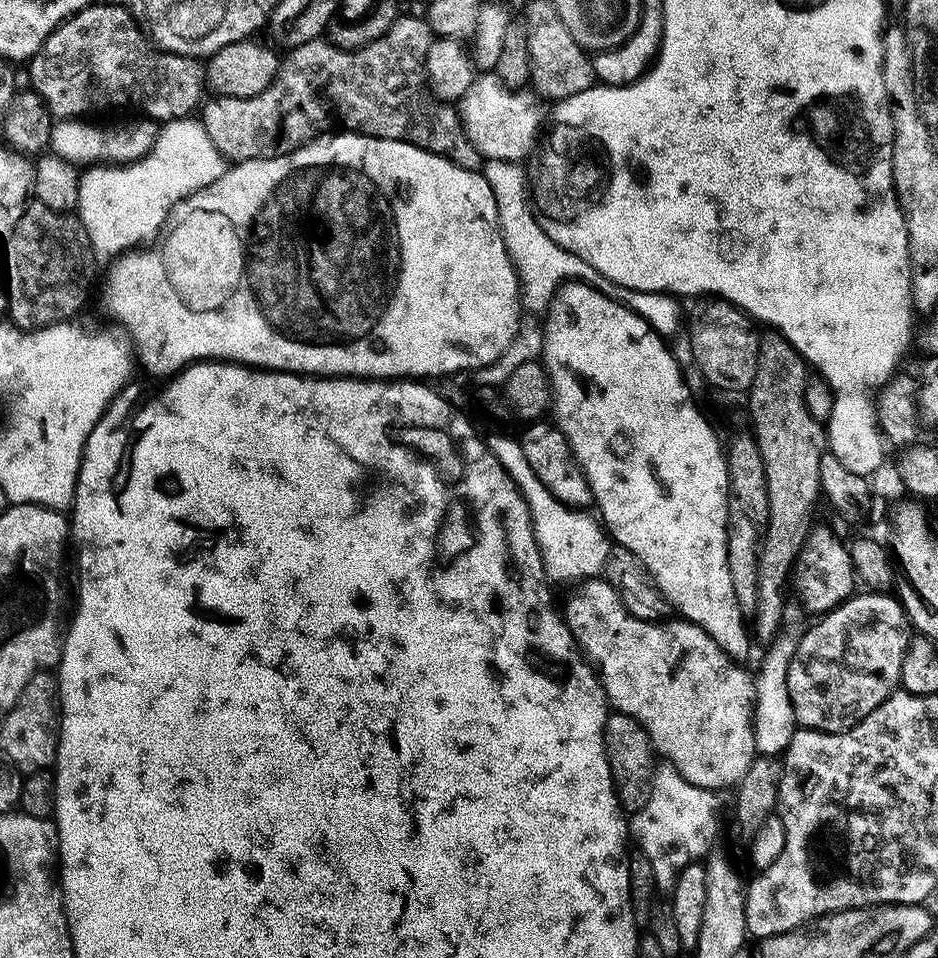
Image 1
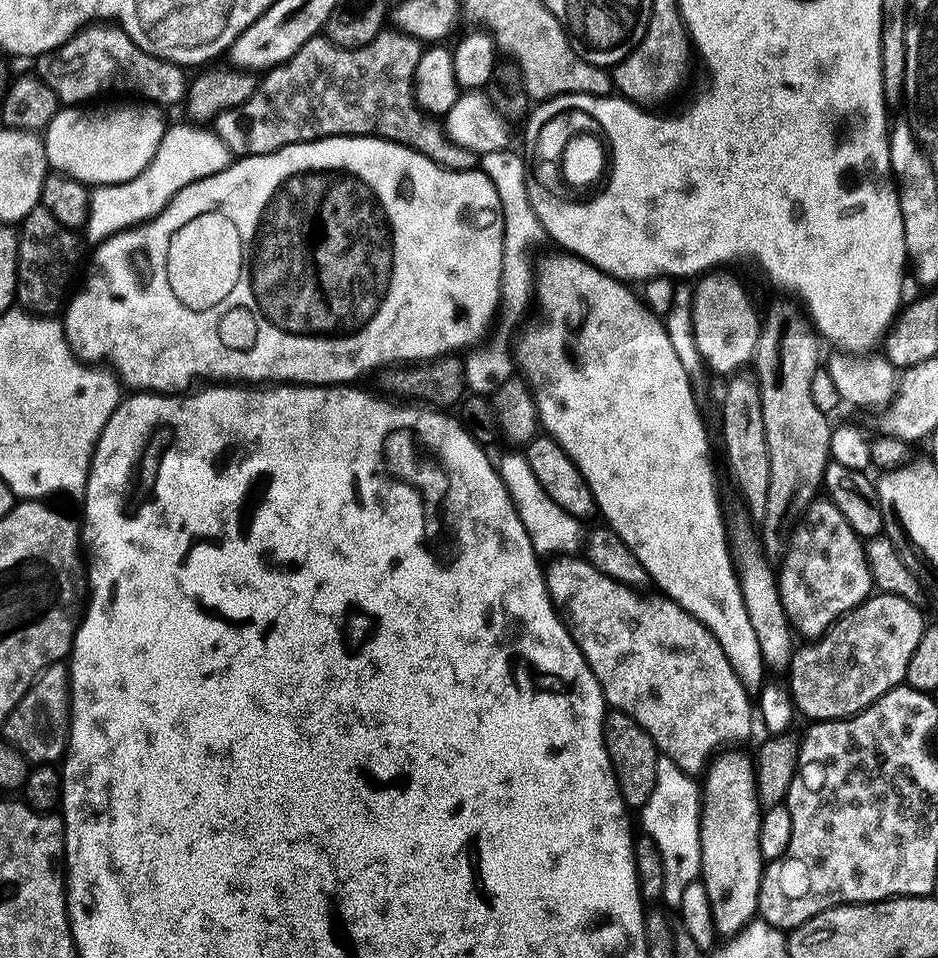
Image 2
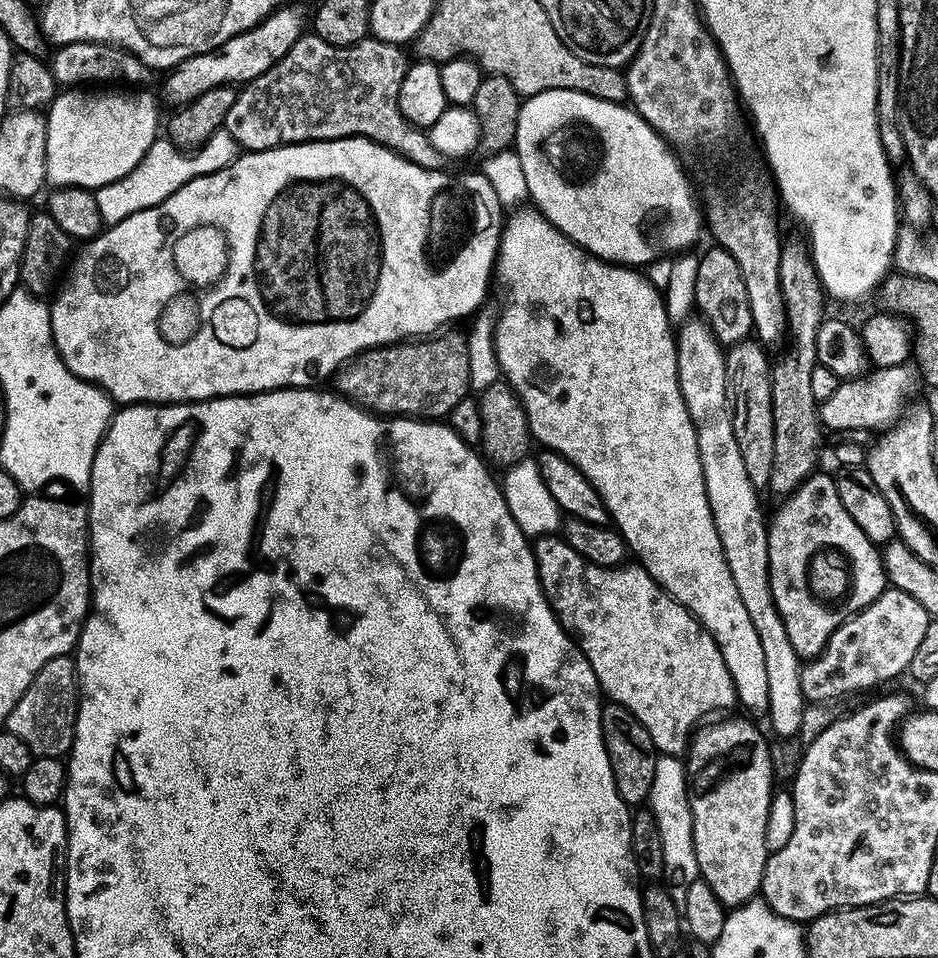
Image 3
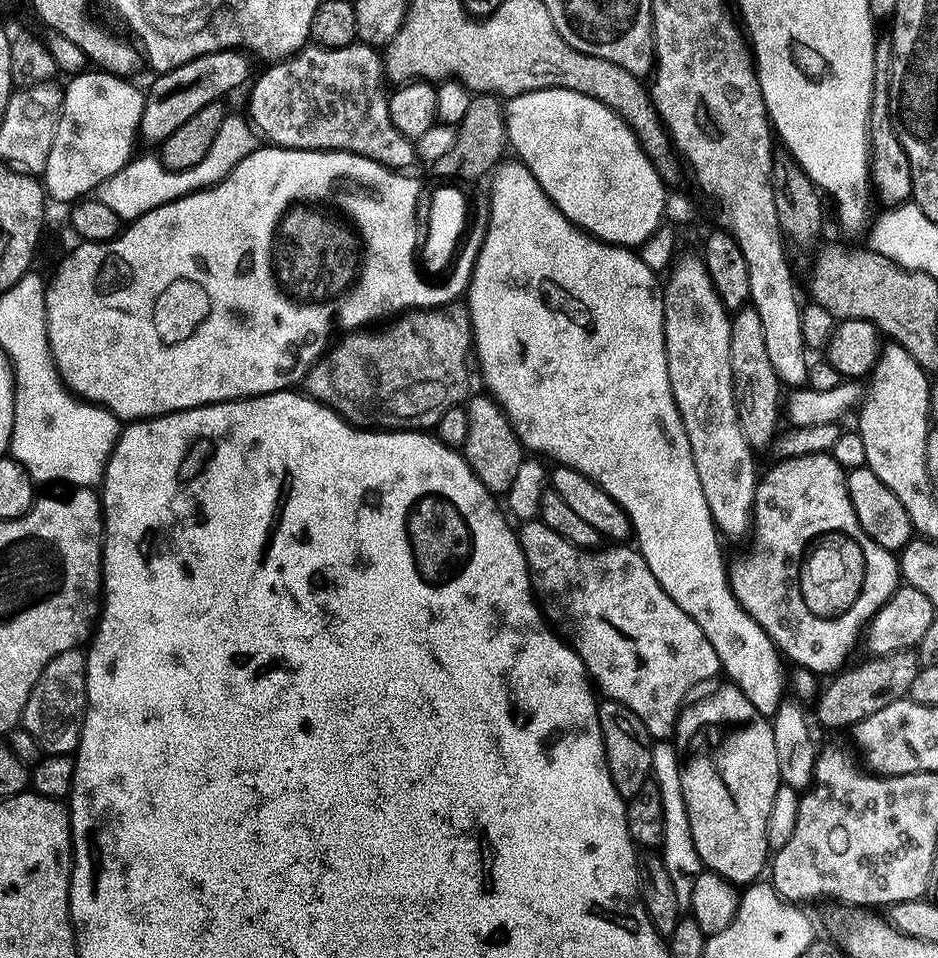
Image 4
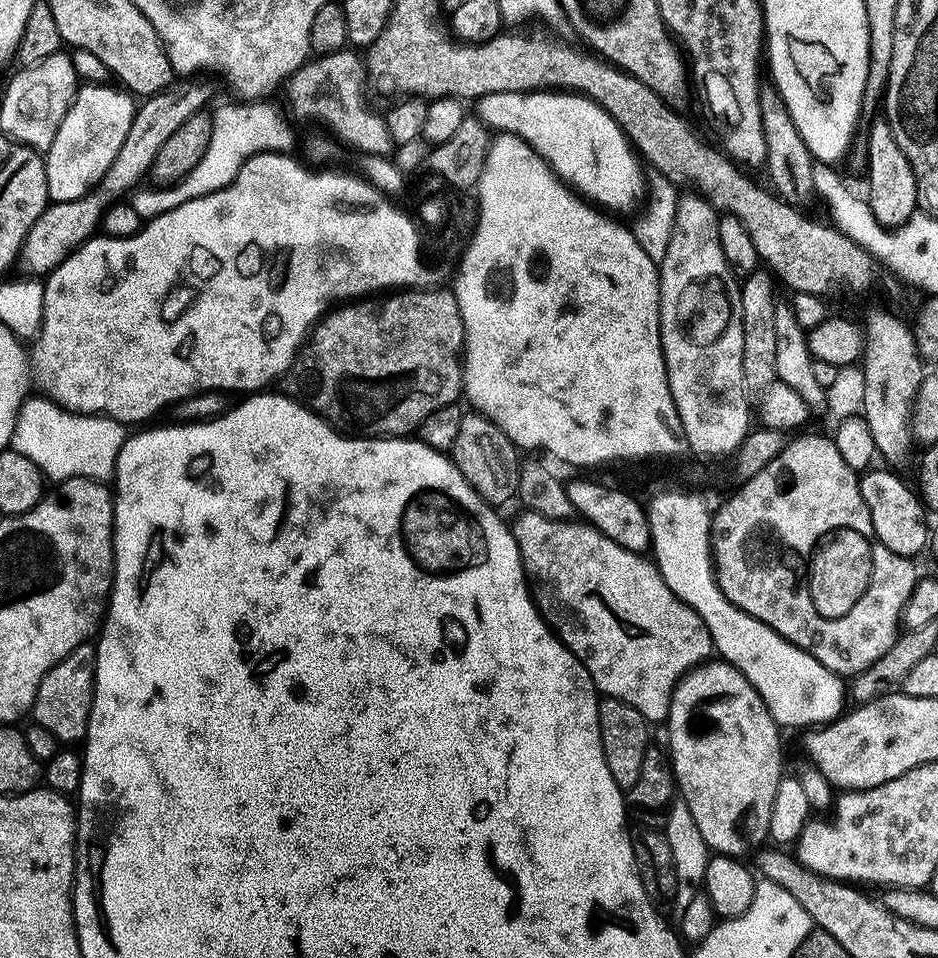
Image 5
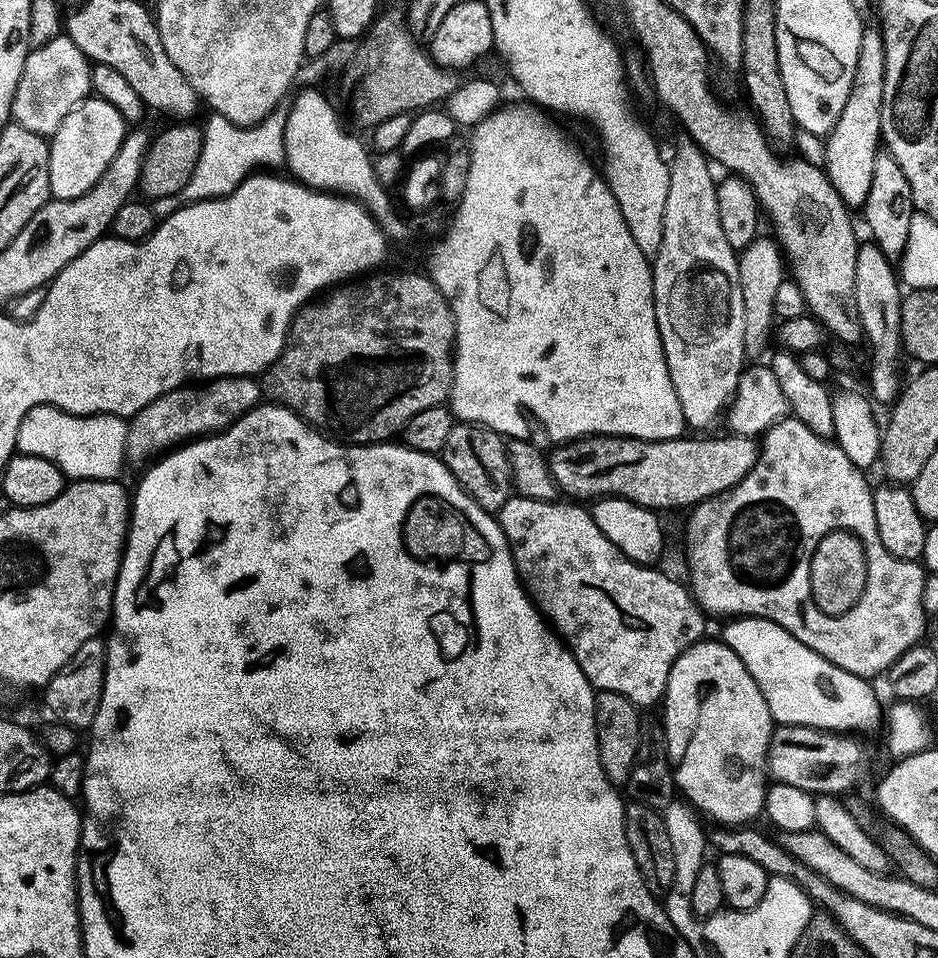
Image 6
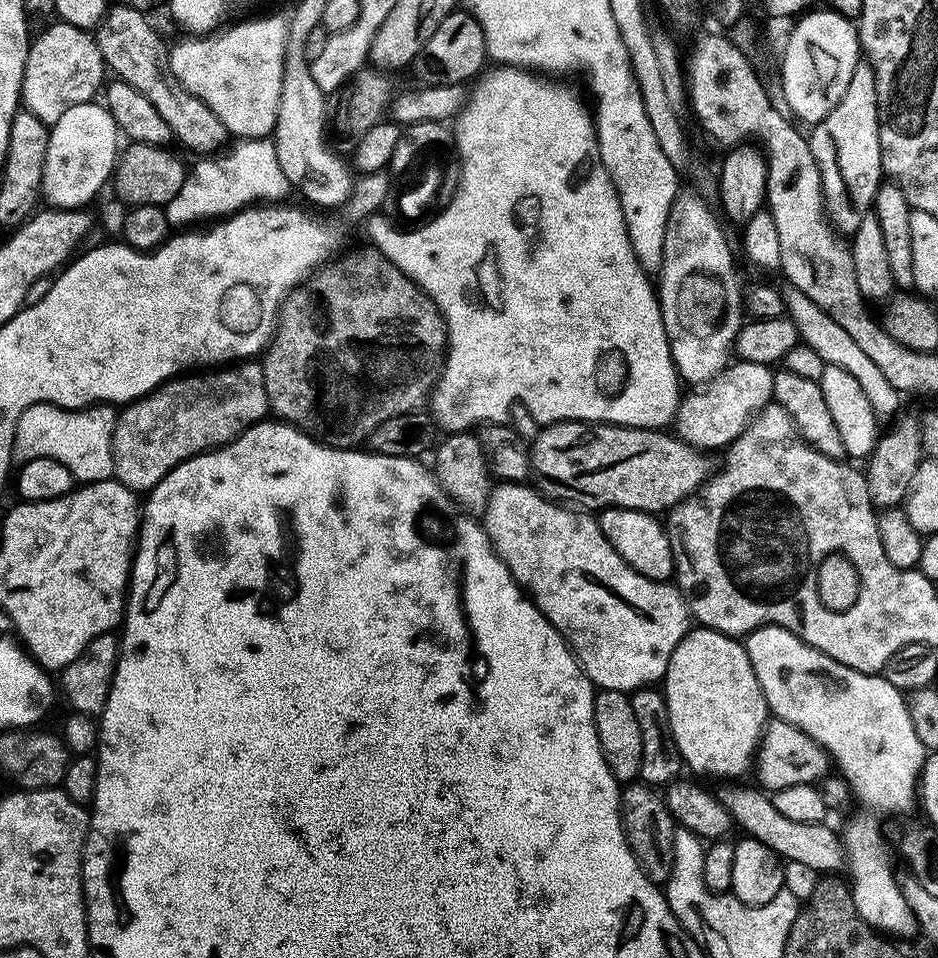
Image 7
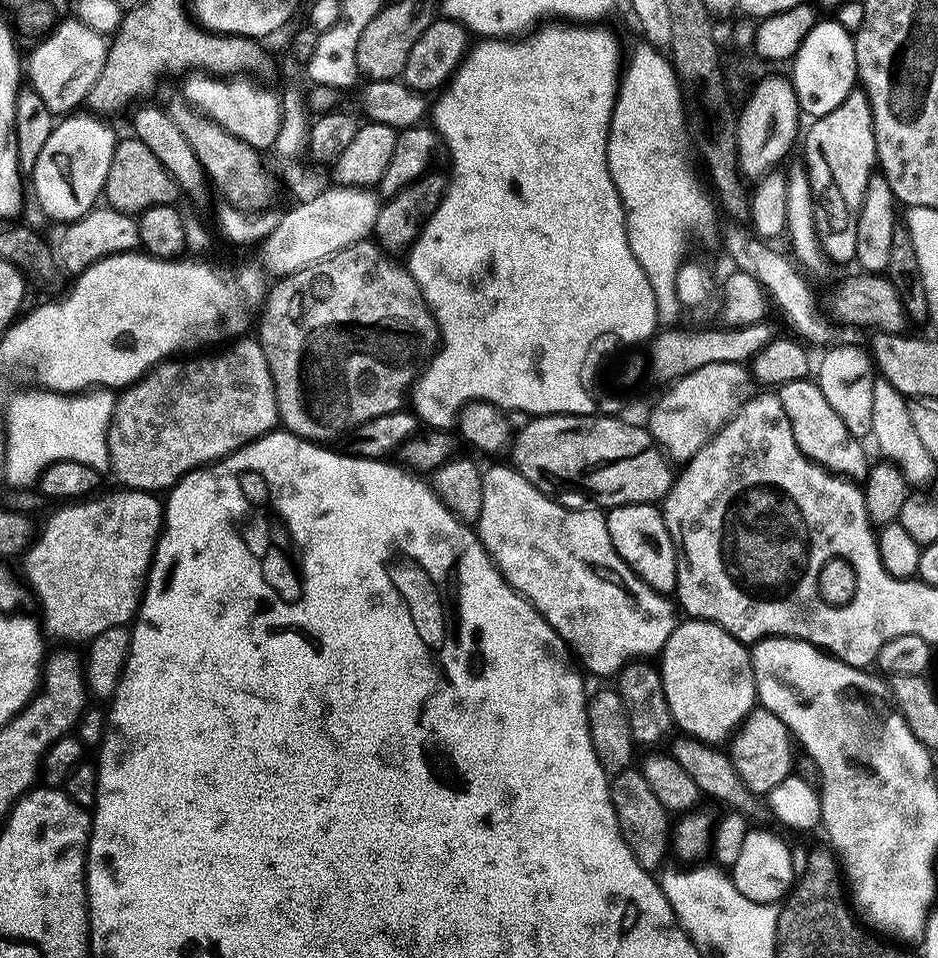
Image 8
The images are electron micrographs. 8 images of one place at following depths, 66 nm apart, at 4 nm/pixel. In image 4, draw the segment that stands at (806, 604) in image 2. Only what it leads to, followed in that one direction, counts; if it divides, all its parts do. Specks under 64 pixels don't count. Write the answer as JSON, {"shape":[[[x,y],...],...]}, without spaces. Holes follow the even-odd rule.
{"shape":[[[832,454],[795,456],[793,460],[781,460],[775,466],[777,468],[770,469],[765,476],[763,473],[762,479],[756,485],[754,535],[751,537],[751,540],[753,539],[752,553],[745,560],[731,565],[732,593],[736,595],[740,605],[756,619],[758,626],[762,626],[762,630],[766,630],[766,634],[781,653],[789,661],[792,659],[797,664],[795,666],[797,669],[813,674],[821,674],[820,672],[836,674],[845,667],[843,664],[851,658],[856,643],[859,640],[861,643],[862,629],[880,611],[882,597],[893,596],[897,588],[901,587],[900,566],[896,562],[885,566],[884,572],[888,575],[888,581],[881,588],[876,578],[869,579],[866,591],[860,598],[858,610],[850,611],[845,616],[838,616],[834,620],[823,620],[814,615],[810,606],[806,606],[806,598],[802,598],[802,590],[800,589],[802,557],[809,551],[810,545],[819,541],[822,536],[843,534],[856,538],[861,535],[858,514],[854,510],[854,502],[850,502],[848,472]]]}

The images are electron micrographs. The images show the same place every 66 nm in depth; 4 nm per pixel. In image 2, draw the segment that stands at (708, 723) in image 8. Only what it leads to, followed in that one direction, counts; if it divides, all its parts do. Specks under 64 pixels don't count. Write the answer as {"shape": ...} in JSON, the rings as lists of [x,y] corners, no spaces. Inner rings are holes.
{"shape":[[[740,750],[721,751],[702,776],[700,872],[706,894],[710,894],[714,926],[724,938],[736,936],[757,919],[766,867],[760,850],[762,807],[756,789],[756,766],[751,755],[736,751]]]}

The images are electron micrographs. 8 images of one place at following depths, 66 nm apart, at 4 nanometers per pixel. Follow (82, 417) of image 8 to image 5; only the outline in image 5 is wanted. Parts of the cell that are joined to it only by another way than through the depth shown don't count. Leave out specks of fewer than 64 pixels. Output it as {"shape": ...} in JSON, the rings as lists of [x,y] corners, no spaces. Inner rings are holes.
{"shape":[[[48,398],[29,399],[20,411],[20,417],[16,423],[16,433],[12,439],[12,448],[18,454],[25,455],[30,461],[41,468],[49,481],[63,482],[74,478],[86,478],[87,480],[107,481],[115,477],[116,463],[118,462],[126,439],[125,425],[116,420],[110,420],[107,416],[82,416]]]}

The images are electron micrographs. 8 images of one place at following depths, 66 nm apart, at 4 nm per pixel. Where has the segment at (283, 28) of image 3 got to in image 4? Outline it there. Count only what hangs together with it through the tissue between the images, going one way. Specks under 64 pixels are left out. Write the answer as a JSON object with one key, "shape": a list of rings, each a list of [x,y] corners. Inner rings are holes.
{"shape":[[[240,50],[211,52],[185,59],[184,64],[174,71],[157,75],[152,89],[148,88],[146,92],[139,139],[143,143],[145,140],[148,144],[163,146],[170,134],[178,134],[178,130],[182,130],[182,126],[186,126],[186,122],[198,114],[198,110],[206,110],[206,106],[227,101],[231,92],[238,91],[244,83],[247,85],[253,79],[252,64],[247,59],[251,60]]]}

